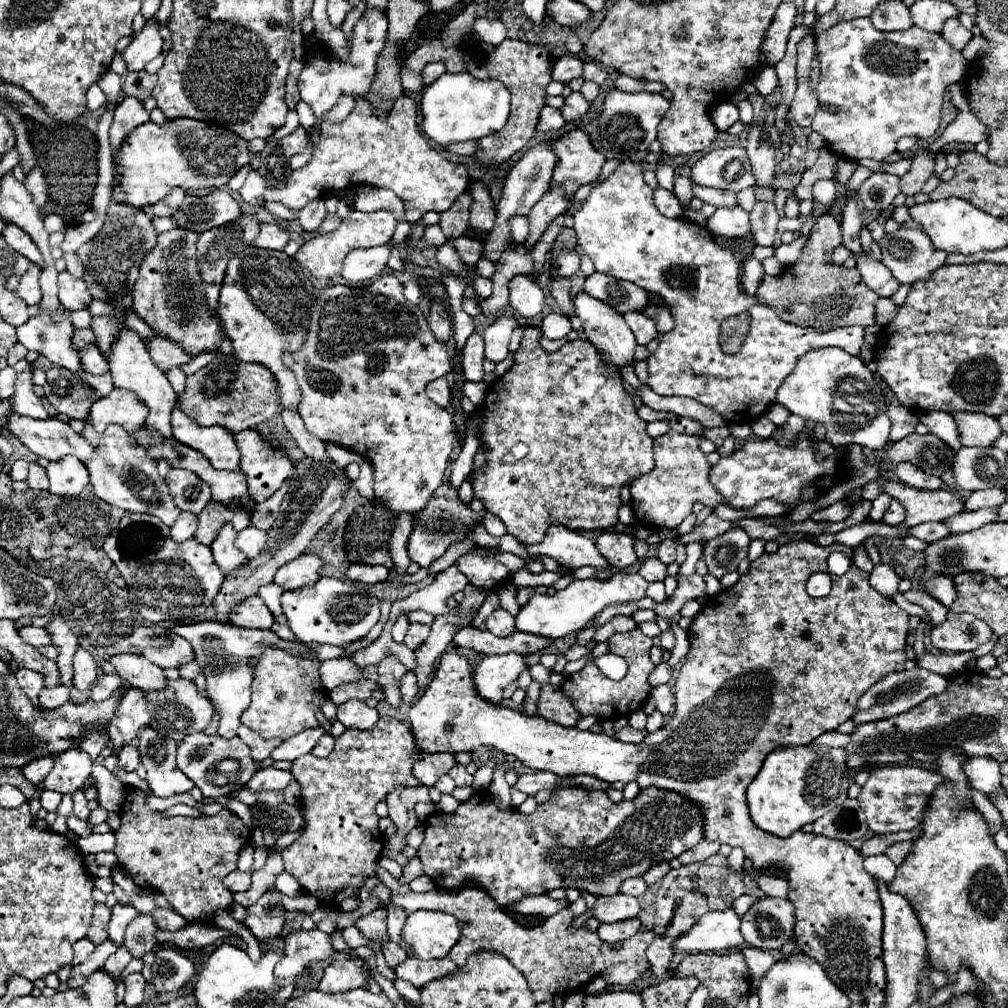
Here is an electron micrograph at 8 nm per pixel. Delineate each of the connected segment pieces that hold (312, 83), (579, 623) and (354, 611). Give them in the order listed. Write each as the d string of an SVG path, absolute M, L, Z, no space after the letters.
M368 8L354 26L352 36L348 38L350 54L346 60L334 58L332 52L322 44L316 44L310 52L304 54L304 68L302 74L298 76L298 90L300 98L312 108L316 118L322 118L322 114L328 112L342 94L358 98L370 90L372 78L376 76L376 60L386 46L386 38L388 38L386 14L378 8Z
M618 572L614 574L608 582L600 580L572 580L564 590L550 594L532 594L528 604L520 608L516 616L516 630L520 632L530 632L538 636L548 636L548 638L564 638L572 632L578 632L586 628L586 624L598 616L608 604L616 602L638 602L646 596L648 582L640 574L632 572Z
M320 578L314 586L284 592L282 608L290 630L296 634L296 640L304 644L348 646L350 642L364 638L368 630L380 620L380 602L368 592L368 588L336 578Z

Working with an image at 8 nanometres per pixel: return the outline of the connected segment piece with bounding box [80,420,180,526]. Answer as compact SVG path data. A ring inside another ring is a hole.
M86 420L86 426L80 432L80 436L94 446L94 456L86 460L84 466L90 472L90 484L98 498L128 512L158 516L166 526L174 524L180 512L178 508L174 508L174 500L170 500L166 482L158 476L156 462L150 460L144 448L138 448L138 444L130 440L130 434L126 430L118 426L108 426L104 432L96 432L90 420Z

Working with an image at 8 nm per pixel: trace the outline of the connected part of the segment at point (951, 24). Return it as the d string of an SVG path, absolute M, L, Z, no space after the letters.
M954 18L954 20L948 20L948 22L944 24L942 38L944 38L944 40L946 40L954 50L962 52L962 50L964 50L964 46L970 42L972 32L970 32L970 30L966 30L966 28L960 24L960 20L958 20L958 18Z

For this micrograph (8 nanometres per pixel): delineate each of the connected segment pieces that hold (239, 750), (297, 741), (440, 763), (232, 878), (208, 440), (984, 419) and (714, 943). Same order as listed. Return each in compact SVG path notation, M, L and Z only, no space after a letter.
M190 734L178 744L176 762L178 768L200 788L204 798L228 796L232 790L240 790L256 772L256 762L250 756L250 748L242 744L238 736L222 740L218 734Z
M316 726L316 728L308 728L288 740L284 740L274 752L272 758L274 760L296 760L308 752L312 752L312 748L318 744L318 740L326 734L324 726Z
M422 752L414 764L414 776L424 786L432 786L440 776L448 774L454 764L456 764L454 754L426 754L426 752Z
M234 870L232 874L228 874L222 884L230 890L230 892L246 892L250 888L250 872L238 872Z
M174 408L172 432L178 442L204 454L216 470L238 470L240 468L240 450L236 446L234 434L228 432L226 428L198 426L180 408Z
M960 410L950 412L950 414L956 420L962 446L980 446L980 448L992 446L1002 434L998 420L992 416L970 414L970 412L960 412Z
M728 908L722 912L708 912L694 924L674 952L726 952L744 944L744 936L740 934L740 916Z

